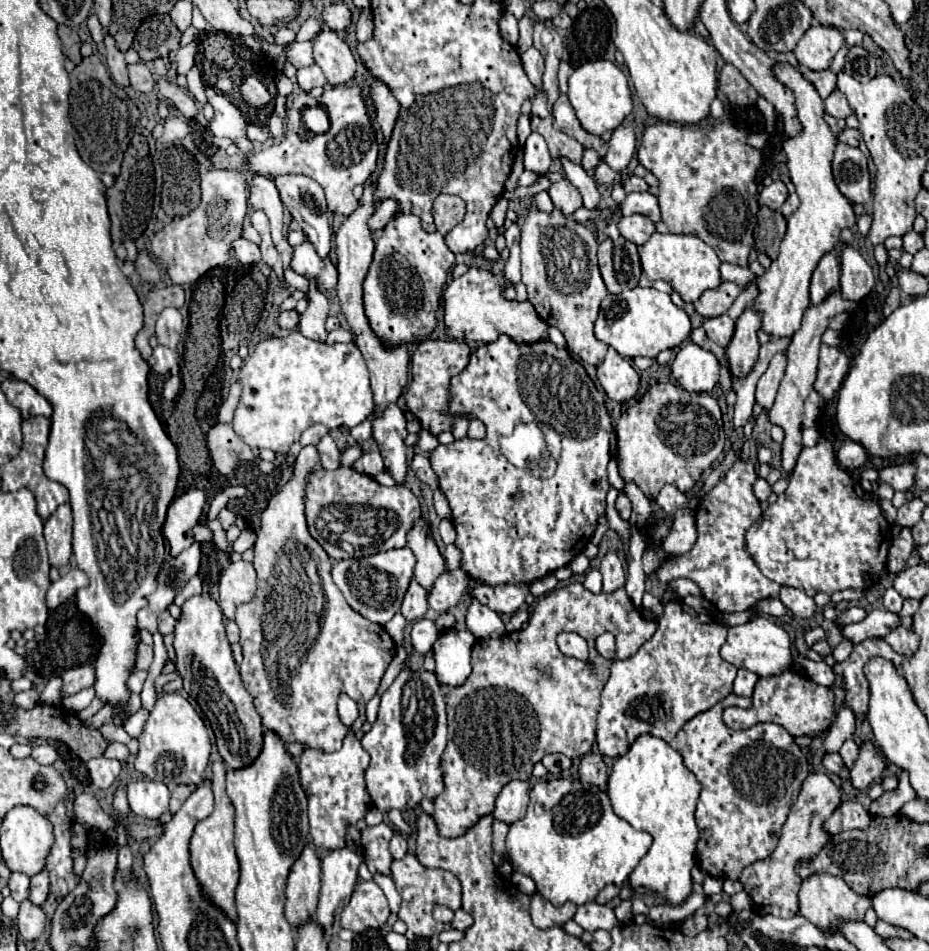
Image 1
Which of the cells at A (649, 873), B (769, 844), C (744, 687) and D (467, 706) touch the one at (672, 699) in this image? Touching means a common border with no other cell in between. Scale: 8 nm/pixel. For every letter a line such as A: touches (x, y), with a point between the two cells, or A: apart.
A: touches (641, 734)
B: touches (699, 713)
C: touches (734, 679)
D: touches (609, 676)

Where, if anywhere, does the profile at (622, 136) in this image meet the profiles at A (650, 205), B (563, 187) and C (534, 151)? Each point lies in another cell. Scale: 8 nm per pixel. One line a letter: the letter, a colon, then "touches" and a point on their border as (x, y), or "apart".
A: apart
B: apart
C: apart

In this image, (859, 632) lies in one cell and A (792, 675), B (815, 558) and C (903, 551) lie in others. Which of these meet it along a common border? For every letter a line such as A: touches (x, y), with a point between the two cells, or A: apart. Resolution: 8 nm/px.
A: apart
B: apart
C: apart

